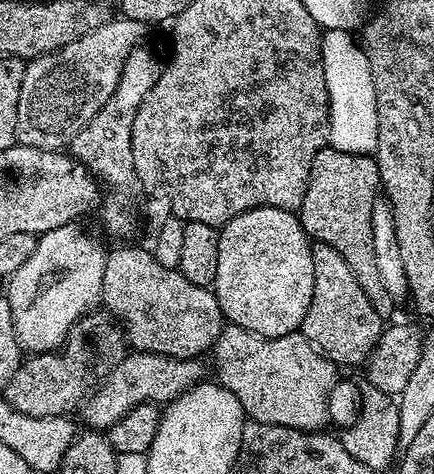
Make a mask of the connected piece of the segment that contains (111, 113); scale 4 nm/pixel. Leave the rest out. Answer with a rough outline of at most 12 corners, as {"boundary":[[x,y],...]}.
{"boundary":[[135,47],[114,97],[72,139],[102,184],[100,223],[128,241],[140,223],[134,117],[159,59]]}

